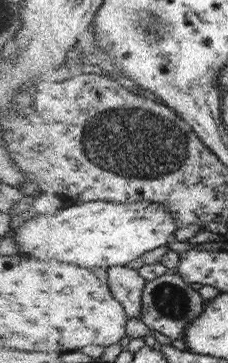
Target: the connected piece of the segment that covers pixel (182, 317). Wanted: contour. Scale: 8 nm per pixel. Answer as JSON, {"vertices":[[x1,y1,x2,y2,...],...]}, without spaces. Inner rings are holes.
{"vertices":[[167,274,159,279,148,281,143,299,141,320,151,329,174,339,185,340,190,324,202,317,205,310,205,298,200,290,191,287,181,274]]}

